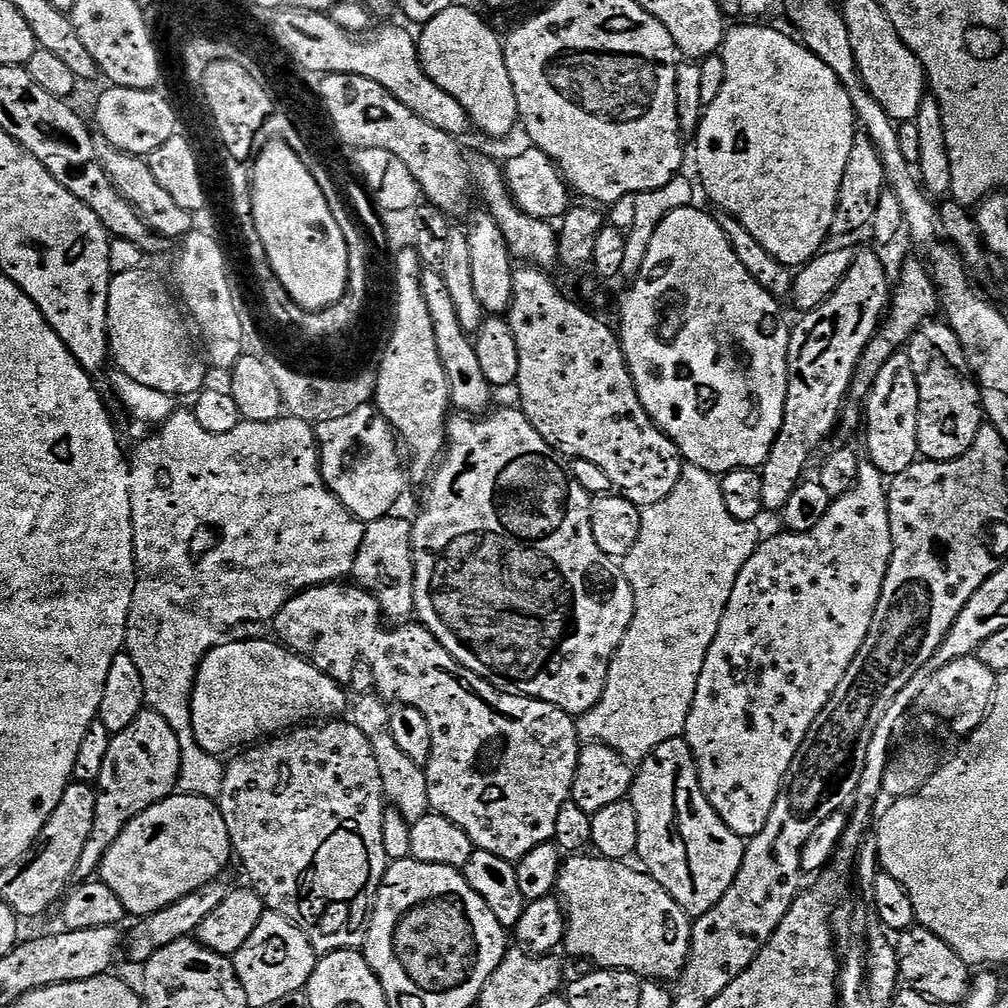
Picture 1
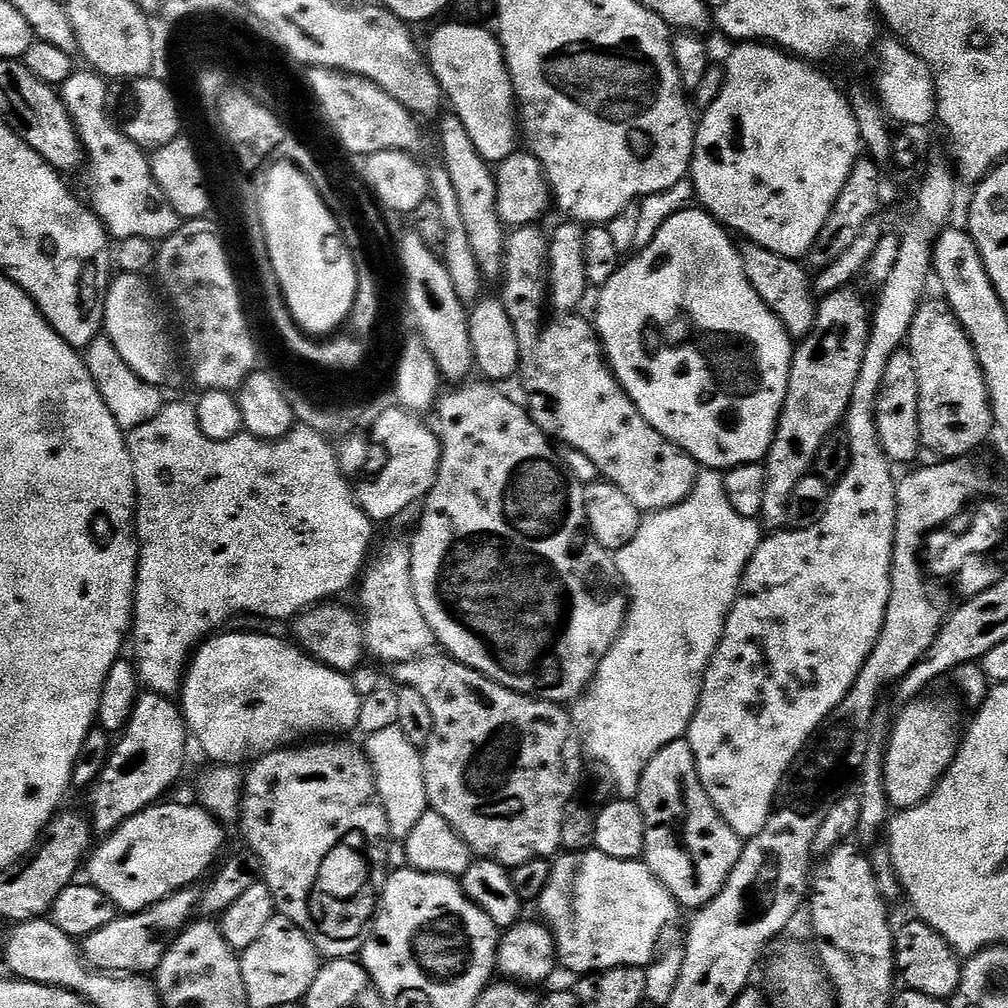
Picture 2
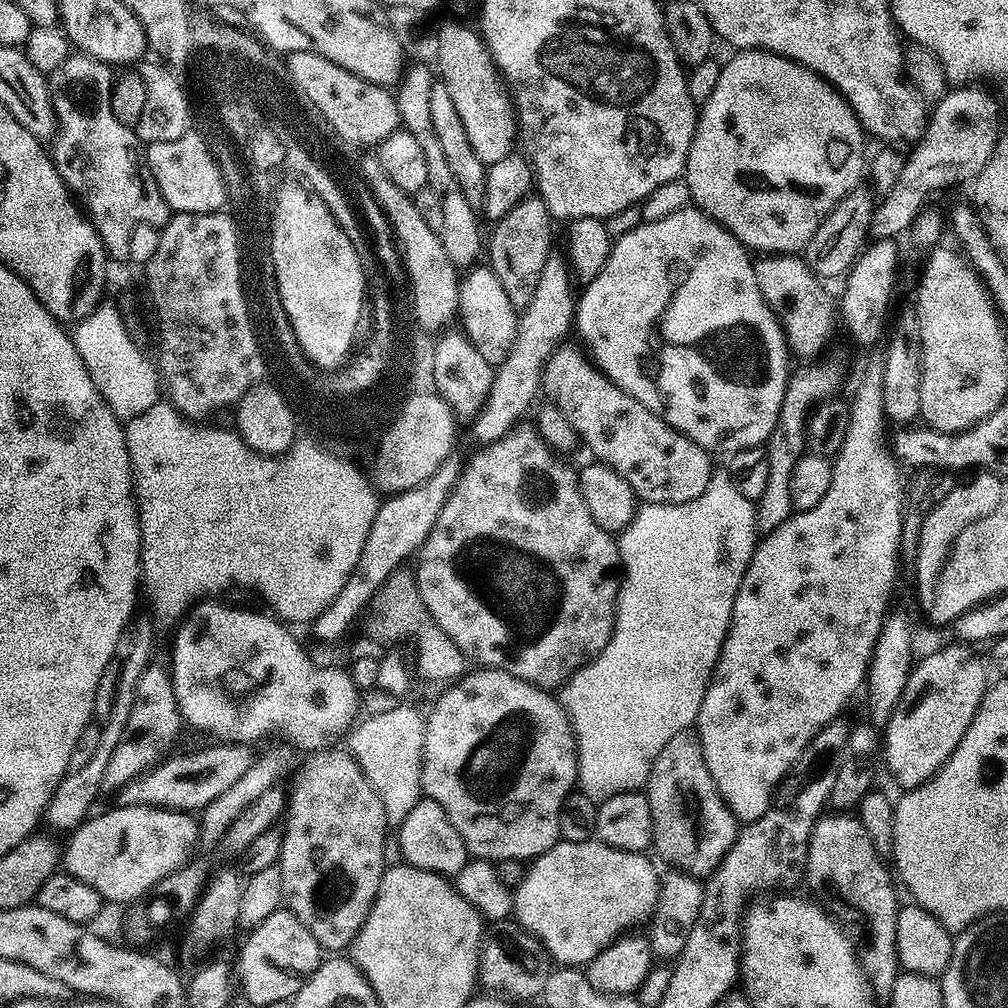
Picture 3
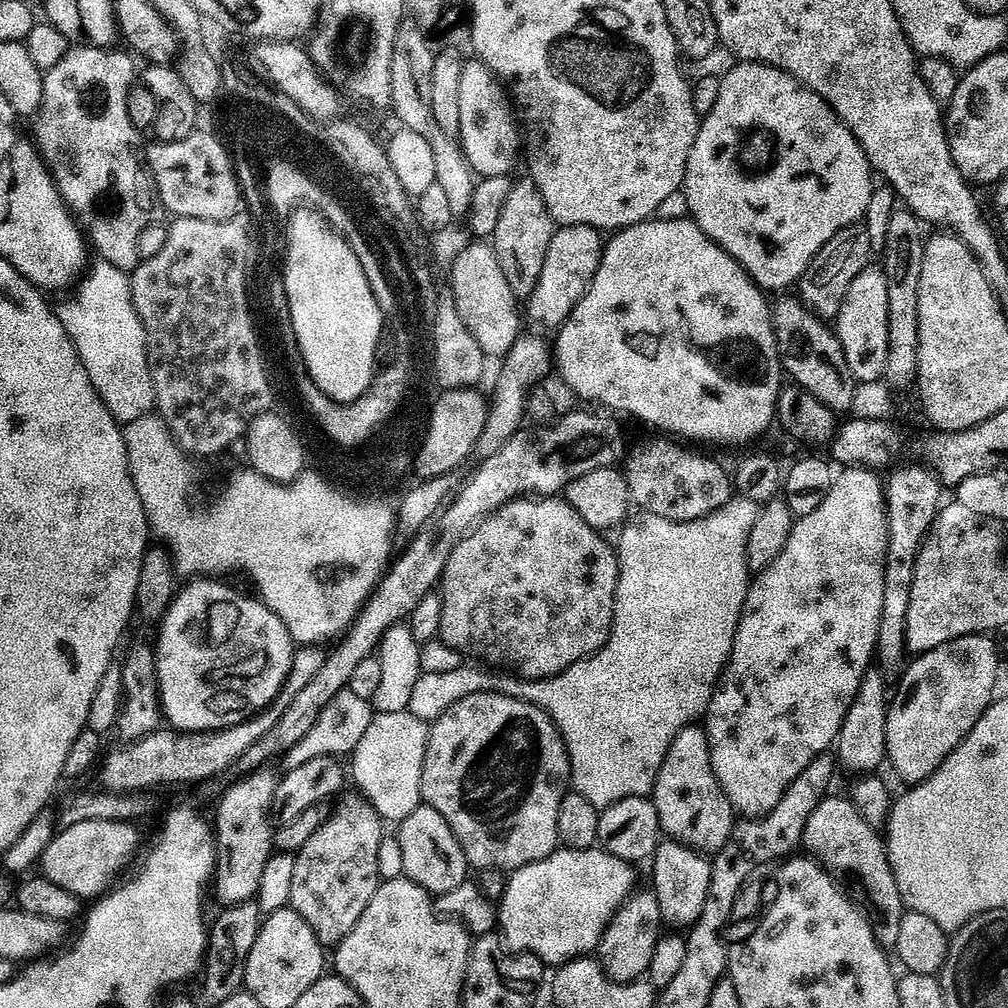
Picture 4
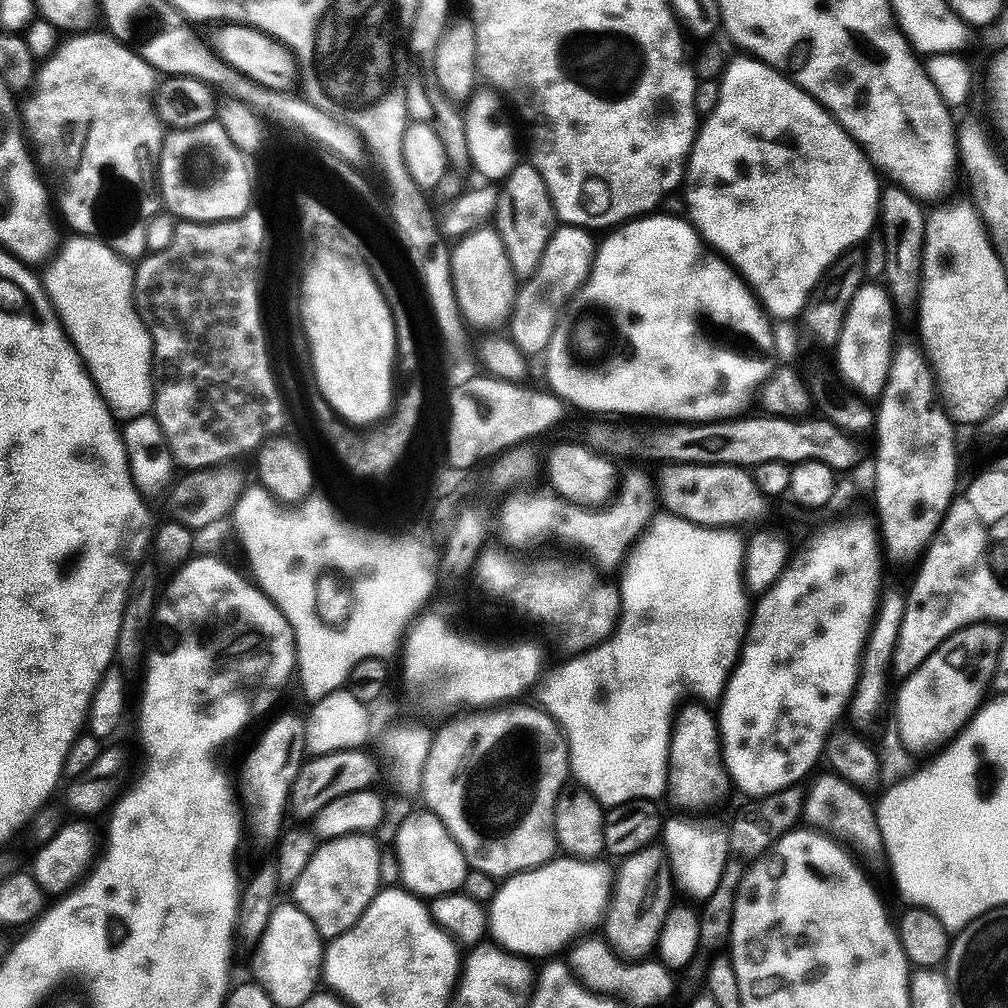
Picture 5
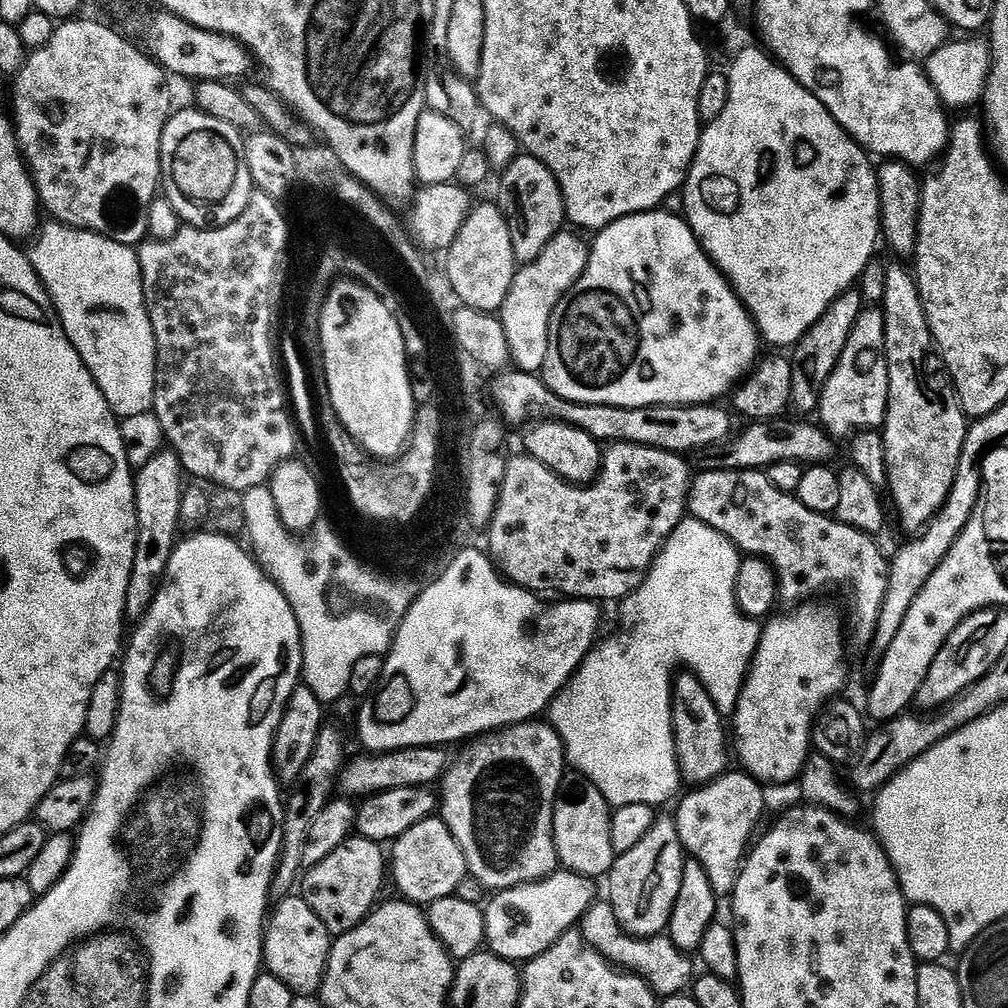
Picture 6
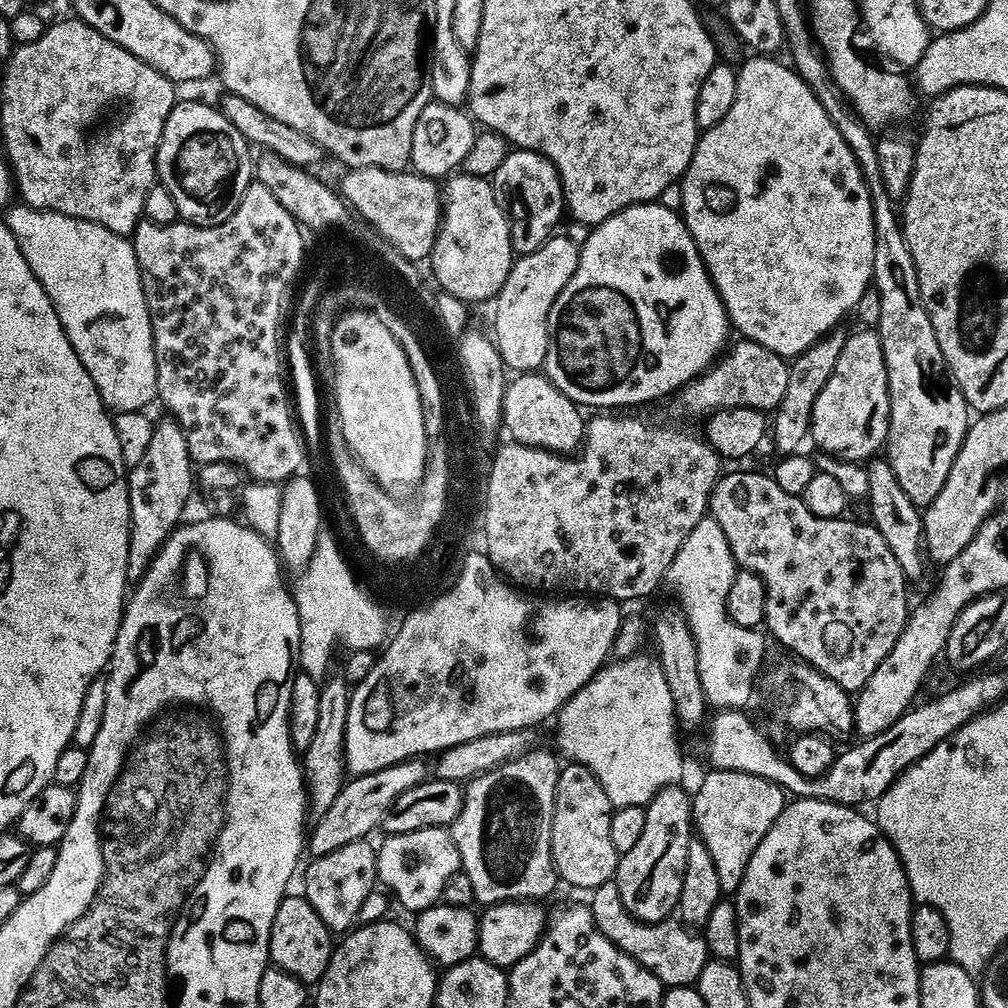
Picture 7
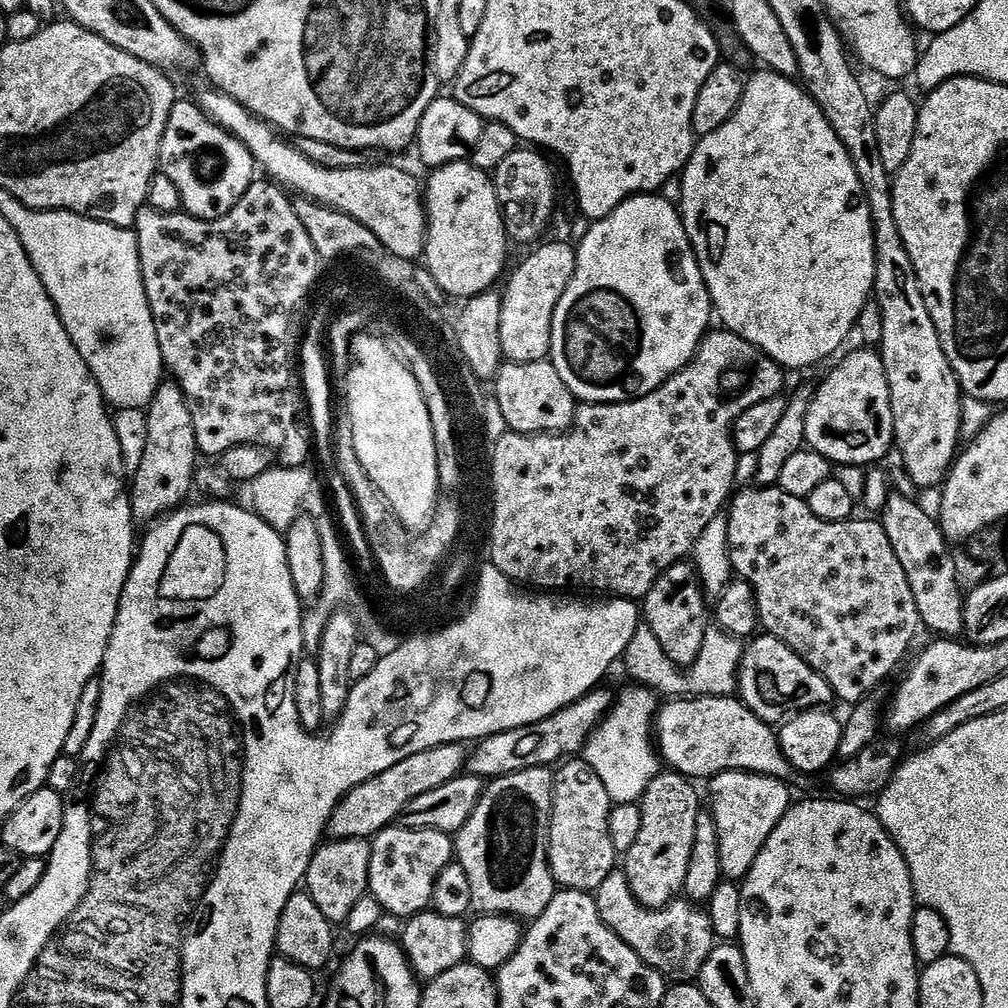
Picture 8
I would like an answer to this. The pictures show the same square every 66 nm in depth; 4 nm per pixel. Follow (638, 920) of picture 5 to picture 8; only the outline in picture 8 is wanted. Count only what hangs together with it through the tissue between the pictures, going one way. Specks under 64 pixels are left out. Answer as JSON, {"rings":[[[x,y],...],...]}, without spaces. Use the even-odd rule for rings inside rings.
{"rings":[[[671,770],[661,771],[659,776],[650,782],[644,792],[644,799],[639,801],[642,810],[642,834],[638,834],[634,846],[623,857],[622,870],[630,882],[630,890],[638,902],[647,908],[664,908],[672,903],[684,891],[686,869],[690,866],[690,850],[694,850],[694,830],[698,826],[698,818],[702,811],[700,796],[696,793],[697,785],[689,777]]]}

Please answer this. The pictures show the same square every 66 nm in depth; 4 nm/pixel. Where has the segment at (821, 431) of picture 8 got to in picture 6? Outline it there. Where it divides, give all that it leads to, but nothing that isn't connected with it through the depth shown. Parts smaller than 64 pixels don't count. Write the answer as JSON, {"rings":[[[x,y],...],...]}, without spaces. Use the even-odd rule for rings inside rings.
{"rings":[[[868,306],[861,312],[858,322],[854,322],[846,350],[842,350],[842,358],[838,358],[838,366],[834,374],[830,374],[830,382],[826,382],[818,409],[819,423],[833,438],[852,438],[859,432],[883,429],[887,409],[888,351],[884,313],[879,307]]]}

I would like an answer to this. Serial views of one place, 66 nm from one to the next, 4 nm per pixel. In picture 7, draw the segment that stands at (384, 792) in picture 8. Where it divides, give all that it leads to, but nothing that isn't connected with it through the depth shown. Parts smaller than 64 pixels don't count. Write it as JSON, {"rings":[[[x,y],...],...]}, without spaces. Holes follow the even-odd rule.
{"rings":[[[413,758],[405,764],[395,764],[369,776],[349,779],[338,798],[334,798],[334,806],[330,806],[330,810],[326,810],[326,814],[322,814],[322,818],[315,821],[316,829],[313,832],[311,829],[310,832],[310,852],[313,852],[311,855],[316,858],[329,856],[342,850],[342,846],[350,846],[350,842],[368,840],[371,832],[383,825],[398,798],[429,779],[430,768],[424,764],[427,763]]]}

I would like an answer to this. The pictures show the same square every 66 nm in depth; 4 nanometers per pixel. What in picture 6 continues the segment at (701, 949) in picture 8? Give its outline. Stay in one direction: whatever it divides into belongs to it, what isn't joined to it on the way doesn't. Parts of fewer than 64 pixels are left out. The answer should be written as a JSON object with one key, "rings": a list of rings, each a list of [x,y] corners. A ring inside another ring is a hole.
{"rings":[[[600,898],[595,904],[588,905],[588,913],[580,921],[578,931],[584,935],[588,944],[597,948],[611,964],[641,976],[657,997],[679,996],[693,983],[693,957],[689,953],[678,950],[678,946],[674,946],[667,934],[647,938],[630,936],[620,925],[618,918],[614,918],[614,910],[608,905],[607,899]]]}

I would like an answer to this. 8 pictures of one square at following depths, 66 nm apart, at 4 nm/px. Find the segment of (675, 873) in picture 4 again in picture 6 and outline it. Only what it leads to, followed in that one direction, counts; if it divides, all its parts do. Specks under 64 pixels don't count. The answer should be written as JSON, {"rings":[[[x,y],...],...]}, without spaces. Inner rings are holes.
{"rings":[[[729,770],[717,780],[693,787],[691,791],[689,796],[679,797],[680,805],[674,811],[678,838],[685,853],[702,862],[702,870],[706,870],[706,878],[710,878],[710,886],[714,886],[717,897],[731,897],[746,853],[757,835],[756,827],[764,816],[765,785],[743,770]]]}

